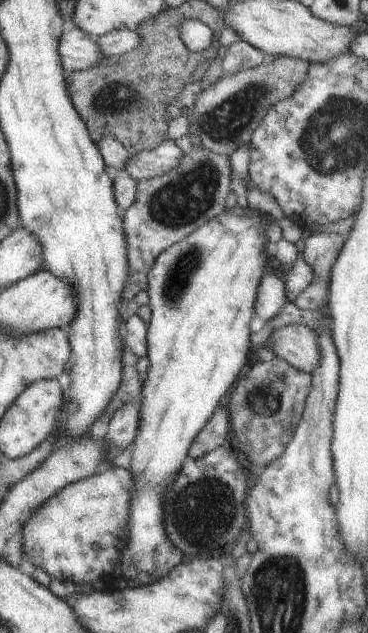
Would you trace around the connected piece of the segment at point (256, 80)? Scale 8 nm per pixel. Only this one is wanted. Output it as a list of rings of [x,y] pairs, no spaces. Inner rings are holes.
[[[274,56],[271,61],[255,67],[221,75],[215,83],[196,95],[192,108],[183,110],[188,119],[187,137],[199,137],[203,133],[202,147],[227,157],[239,146],[247,146],[253,130],[259,125],[265,112],[276,101],[289,97],[301,85],[309,64],[289,56]]]

